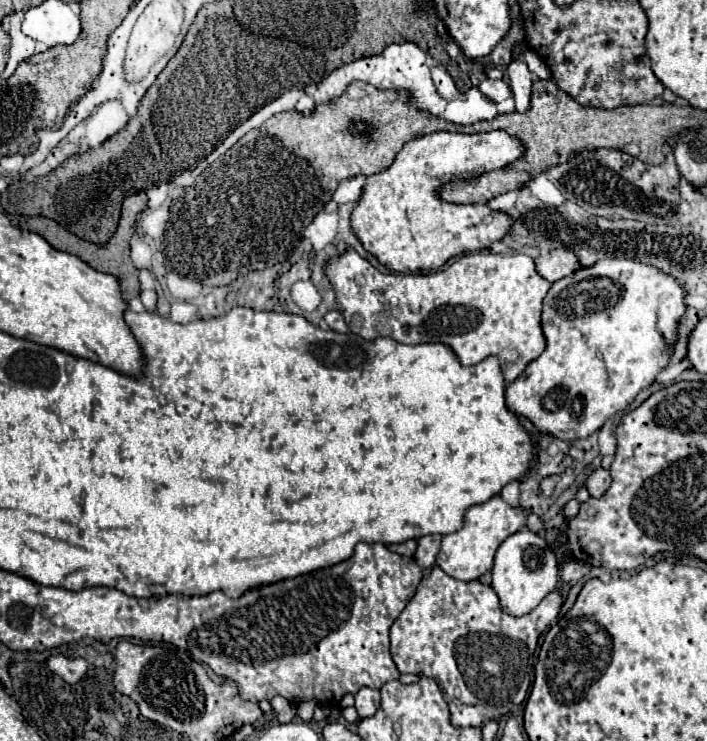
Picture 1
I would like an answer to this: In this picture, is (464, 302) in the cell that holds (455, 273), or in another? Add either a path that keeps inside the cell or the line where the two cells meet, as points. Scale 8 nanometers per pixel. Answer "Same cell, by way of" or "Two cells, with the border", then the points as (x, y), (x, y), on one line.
Same cell, by way of (457, 299)

